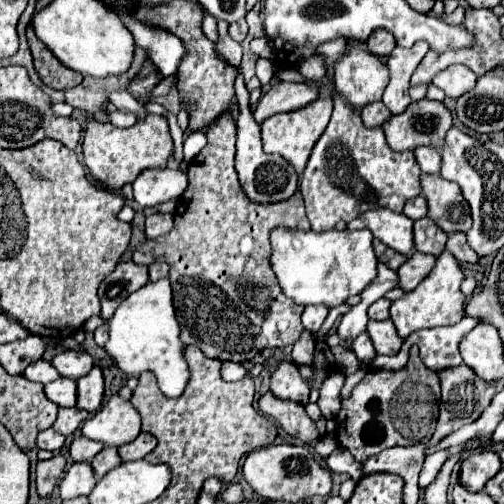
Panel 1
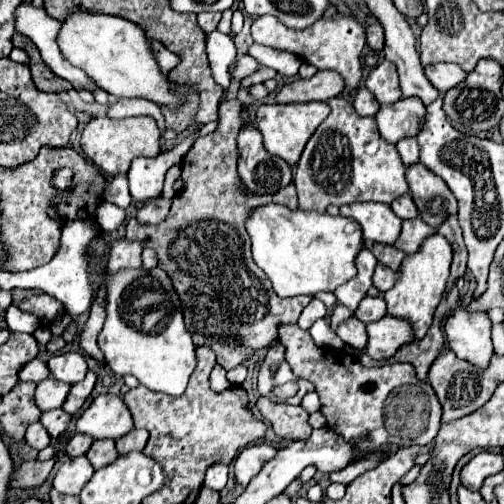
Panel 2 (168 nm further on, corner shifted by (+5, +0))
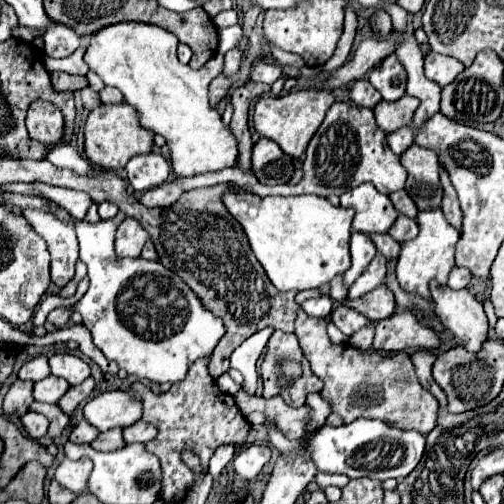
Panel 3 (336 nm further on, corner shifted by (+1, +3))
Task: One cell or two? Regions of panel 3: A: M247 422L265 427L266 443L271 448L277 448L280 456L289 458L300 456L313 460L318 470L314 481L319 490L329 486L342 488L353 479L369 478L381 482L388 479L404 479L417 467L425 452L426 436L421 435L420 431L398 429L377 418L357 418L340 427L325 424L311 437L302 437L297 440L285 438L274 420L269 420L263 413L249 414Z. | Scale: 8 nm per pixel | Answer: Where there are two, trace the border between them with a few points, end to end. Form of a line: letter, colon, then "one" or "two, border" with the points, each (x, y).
A: two, border (318, 472), (343, 473), (349, 480)

